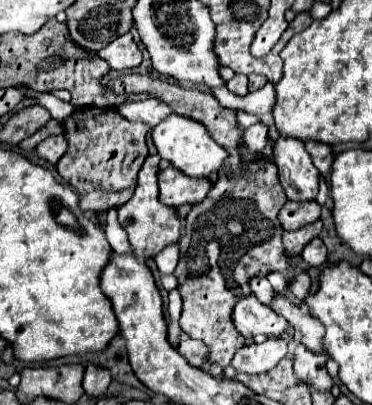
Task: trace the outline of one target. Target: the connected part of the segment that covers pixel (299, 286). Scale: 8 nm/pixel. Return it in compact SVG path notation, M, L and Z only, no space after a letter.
M298 272L290 282L288 282L288 290L298 298L304 300L308 290L310 290L310 276L306 272Z

